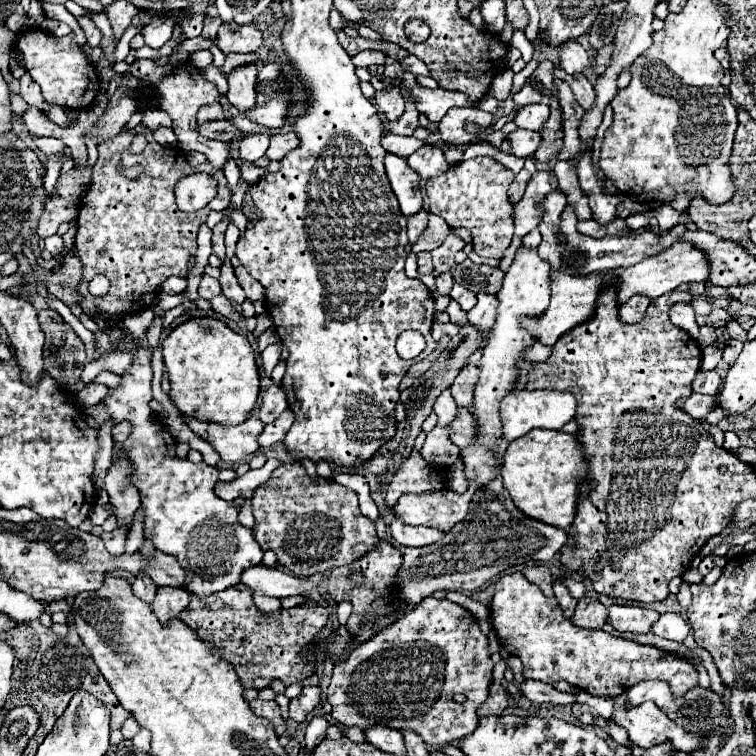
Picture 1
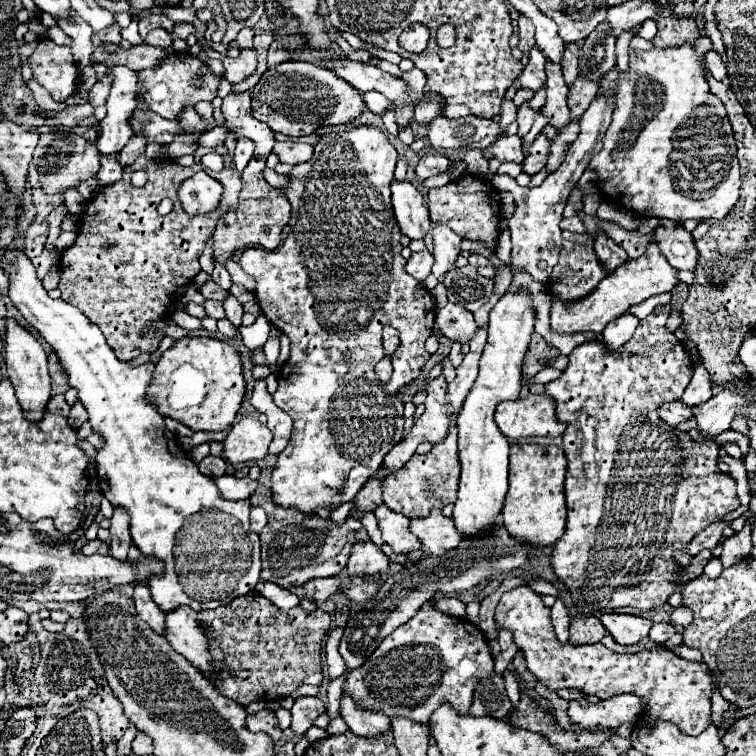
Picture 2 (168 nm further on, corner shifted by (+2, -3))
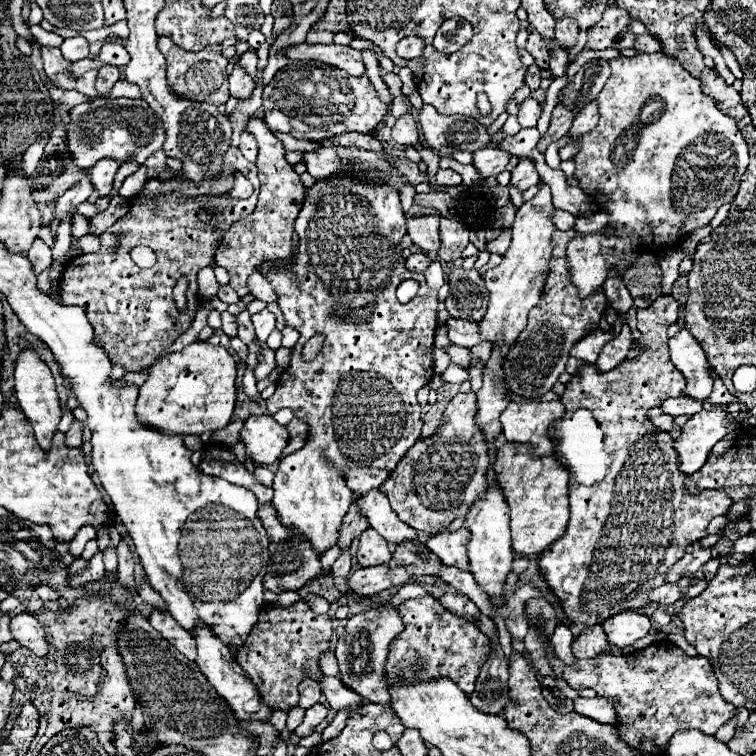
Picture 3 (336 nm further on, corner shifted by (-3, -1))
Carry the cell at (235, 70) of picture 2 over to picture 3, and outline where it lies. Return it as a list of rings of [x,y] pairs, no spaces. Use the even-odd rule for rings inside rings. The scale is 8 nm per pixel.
[[[236,63],[232,73],[228,75],[228,81],[230,81],[230,95],[234,99],[248,99],[252,97],[252,91],[254,91],[254,81],[252,77]]]

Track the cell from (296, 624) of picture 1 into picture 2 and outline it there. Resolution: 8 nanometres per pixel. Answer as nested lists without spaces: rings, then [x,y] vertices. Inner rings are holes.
[[[251,591],[243,597],[235,597],[233,601],[217,609],[199,611],[199,623],[203,625],[203,633],[207,635],[211,665],[215,669],[211,675],[207,675],[209,681],[225,697],[241,705],[249,705],[251,701],[279,701],[305,683],[321,685],[323,681],[321,643],[331,625],[331,615],[323,609],[315,609],[313,613],[307,613],[297,605],[291,611],[281,611],[263,595]]]

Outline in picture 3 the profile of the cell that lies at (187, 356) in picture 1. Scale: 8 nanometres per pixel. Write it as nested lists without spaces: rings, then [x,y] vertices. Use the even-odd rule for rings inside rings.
[[[204,341],[190,343],[178,353],[168,353],[148,369],[148,379],[140,387],[136,417],[146,427],[156,427],[168,435],[202,435],[230,423],[236,403],[236,363],[222,345]]]

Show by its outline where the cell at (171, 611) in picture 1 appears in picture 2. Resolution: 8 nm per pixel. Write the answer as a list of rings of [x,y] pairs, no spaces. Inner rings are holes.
[[[181,605],[179,609],[173,609],[173,613],[165,613],[165,639],[203,675],[213,669],[207,651],[207,637],[203,635],[203,629],[197,623],[197,613],[191,607]]]

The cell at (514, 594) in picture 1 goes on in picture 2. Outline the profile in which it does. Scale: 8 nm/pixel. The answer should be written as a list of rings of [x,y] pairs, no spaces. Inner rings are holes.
[[[527,585],[501,595],[495,609],[495,623],[513,633],[513,641],[525,655],[527,669],[551,691],[571,687],[599,699],[609,699],[619,693],[635,693],[647,699],[647,707],[641,713],[643,719],[671,721],[687,735],[699,735],[711,723],[711,677],[707,675],[705,663],[687,661],[669,649],[619,655],[601,643],[563,645],[555,637],[549,607],[545,607],[541,597]]]

